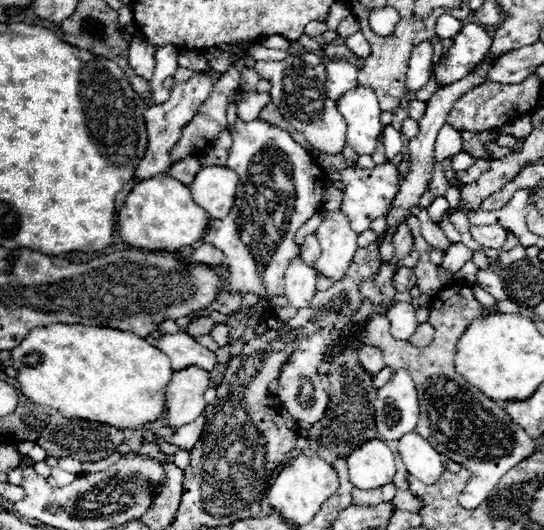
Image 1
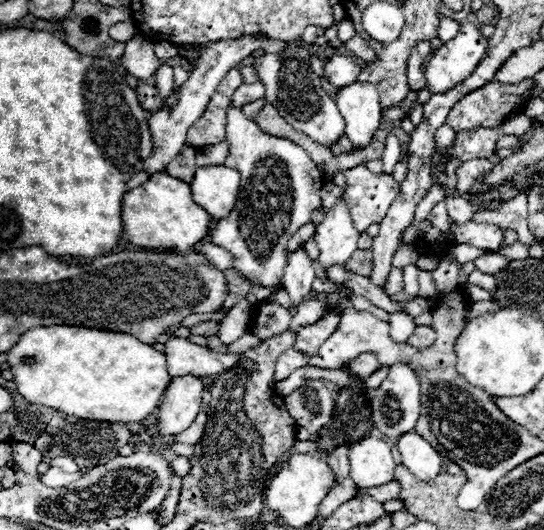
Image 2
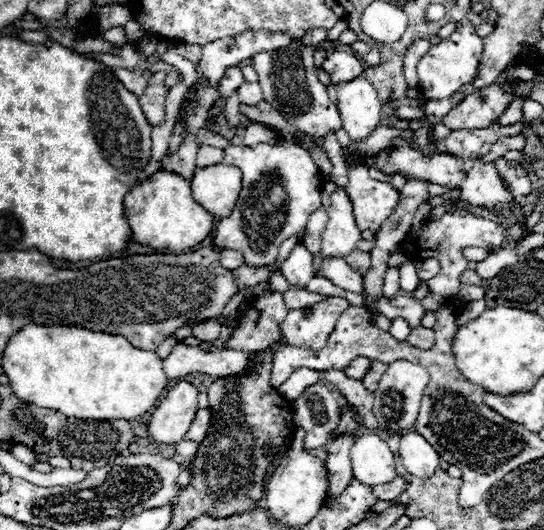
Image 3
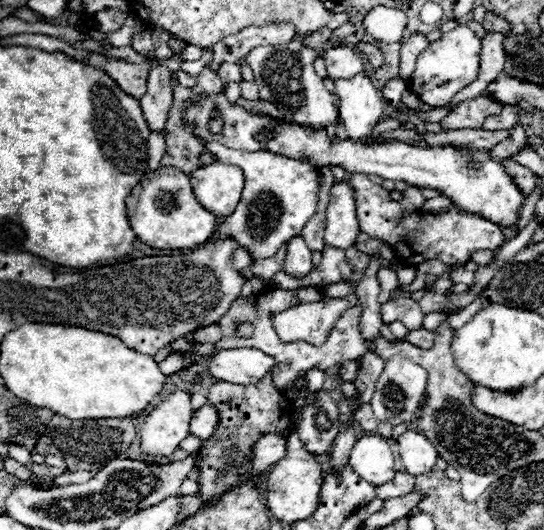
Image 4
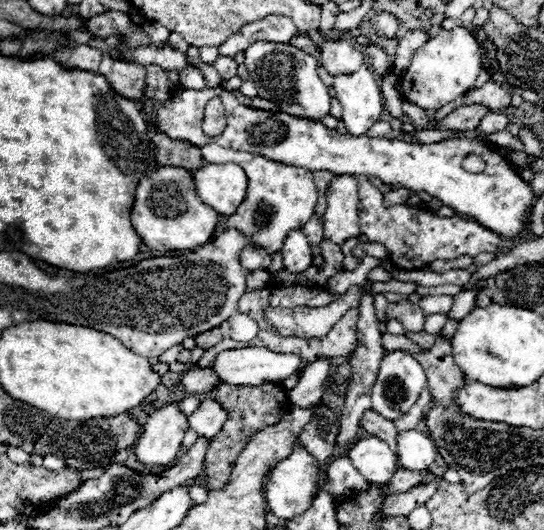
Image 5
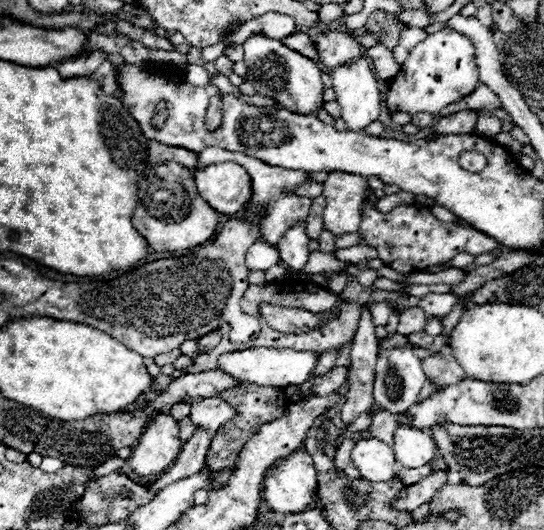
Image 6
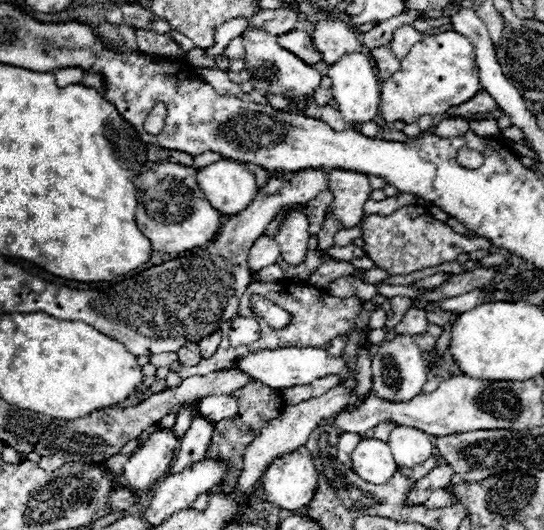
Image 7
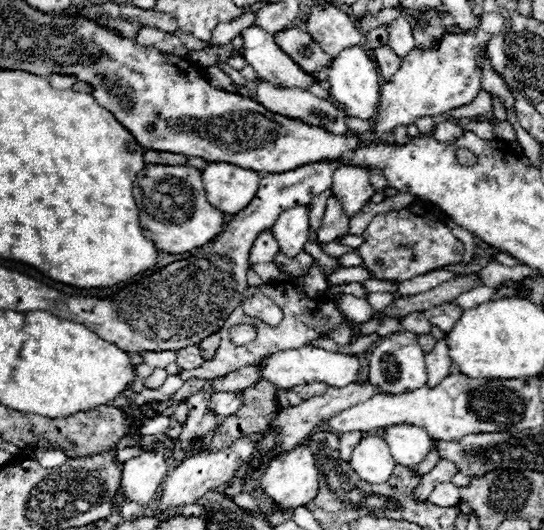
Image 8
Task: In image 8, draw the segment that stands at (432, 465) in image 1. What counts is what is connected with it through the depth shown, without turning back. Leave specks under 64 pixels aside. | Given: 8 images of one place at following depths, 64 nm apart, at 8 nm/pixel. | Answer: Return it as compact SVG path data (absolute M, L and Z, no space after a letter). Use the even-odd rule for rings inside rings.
M398 424L386 428L384 440L388 442L394 460L408 468L420 464L432 450L434 442L424 428L412 424Z

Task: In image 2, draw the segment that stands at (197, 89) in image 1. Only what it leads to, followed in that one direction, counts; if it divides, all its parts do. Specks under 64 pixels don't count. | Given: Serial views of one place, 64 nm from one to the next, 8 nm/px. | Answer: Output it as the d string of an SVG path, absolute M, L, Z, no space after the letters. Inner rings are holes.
M258 34L258 36L244 36L244 38L236 38L236 40L212 42L212 44L202 46L198 64L196 64L194 72L190 74L190 78L184 84L176 84L174 86L174 92L178 94L176 106L172 110L168 110L168 108L156 110L156 112L148 114L148 118L146 118L148 126L150 126L150 134L152 134L152 154L144 162L144 168L142 168L144 172L148 172L152 176L156 172L164 172L166 170L168 162L178 156L178 152L180 152L180 148L184 144L184 138L186 138L186 130L202 116L202 112L204 112L208 100L212 98L216 86L220 84L220 80L226 76L226 72L230 68L234 68L242 58L250 56L256 48L264 48L266 52L278 52L278 50L286 48L286 42L270 40L264 34Z

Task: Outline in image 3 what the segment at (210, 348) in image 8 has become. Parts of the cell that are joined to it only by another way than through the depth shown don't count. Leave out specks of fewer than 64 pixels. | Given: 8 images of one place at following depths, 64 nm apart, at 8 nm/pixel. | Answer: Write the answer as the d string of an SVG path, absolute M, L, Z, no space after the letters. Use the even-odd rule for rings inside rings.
M208 320L208 322L196 324L196 326L192 328L192 334L194 334L196 338L200 338L202 342L214 342L214 340L220 336L220 322Z

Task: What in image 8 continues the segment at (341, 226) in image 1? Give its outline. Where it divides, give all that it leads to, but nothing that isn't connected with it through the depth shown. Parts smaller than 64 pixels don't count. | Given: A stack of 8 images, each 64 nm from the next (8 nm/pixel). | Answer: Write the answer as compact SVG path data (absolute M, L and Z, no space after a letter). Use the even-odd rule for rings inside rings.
M340 166L332 176L332 192L342 204L342 210L346 210L348 218L356 216L374 194L374 188L370 184L370 170Z

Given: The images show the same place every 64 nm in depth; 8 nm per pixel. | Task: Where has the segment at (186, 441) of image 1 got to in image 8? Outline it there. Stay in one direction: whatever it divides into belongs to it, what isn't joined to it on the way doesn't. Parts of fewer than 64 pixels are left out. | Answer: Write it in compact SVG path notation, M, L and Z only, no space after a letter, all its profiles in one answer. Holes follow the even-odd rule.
M214 394L208 402L208 408L216 412L216 416L232 416L242 406L242 398L238 394Z

